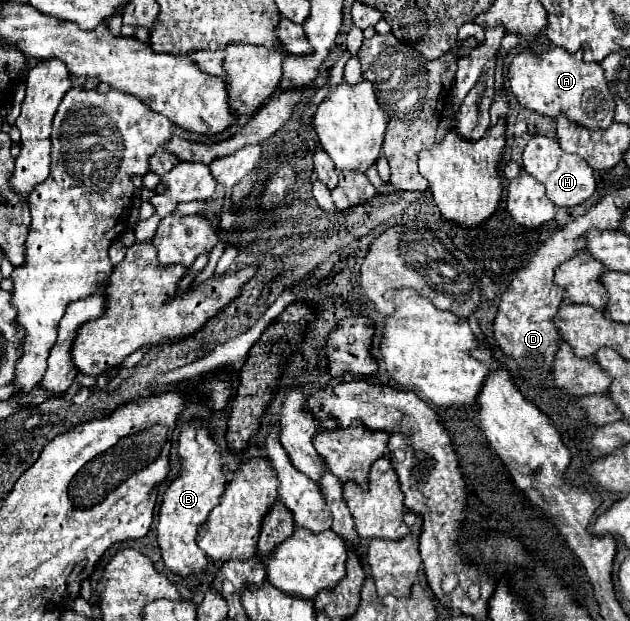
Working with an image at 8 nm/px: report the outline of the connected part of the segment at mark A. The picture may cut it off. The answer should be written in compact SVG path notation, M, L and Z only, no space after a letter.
M549 46L541 52L527 48L513 56L507 80L521 106L533 112L555 118L563 110L569 120L587 128L607 128L613 122L613 98L607 90L603 68L597 62L585 62L581 50L571 54L561 46Z

